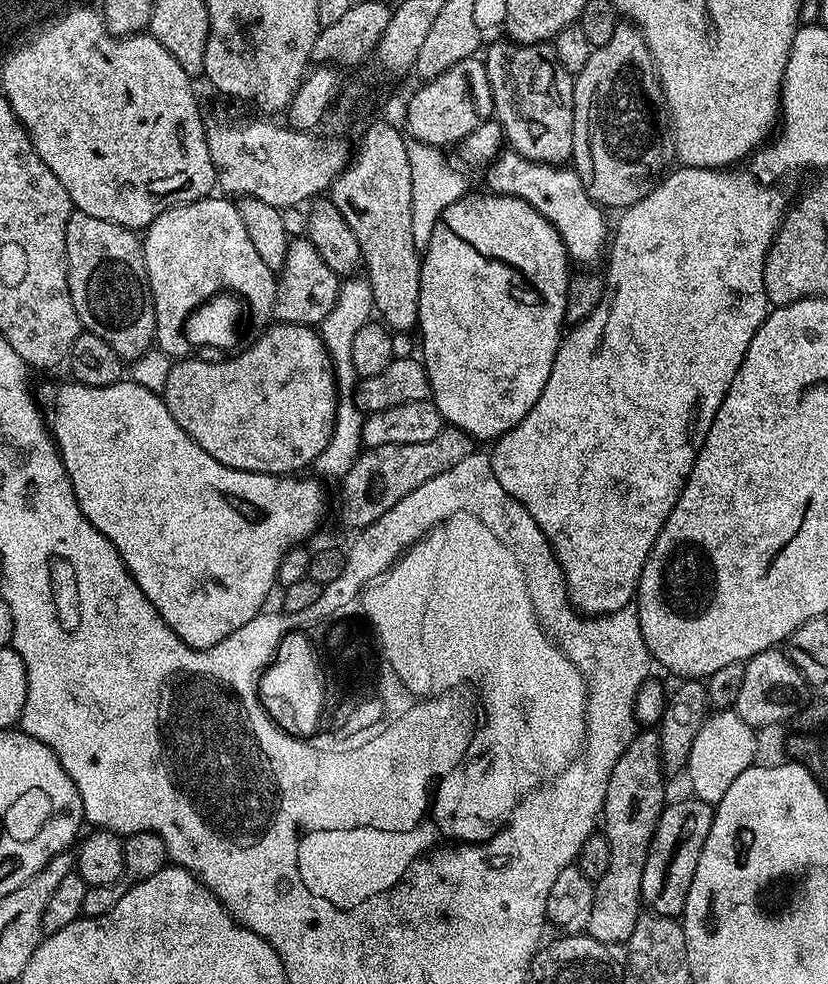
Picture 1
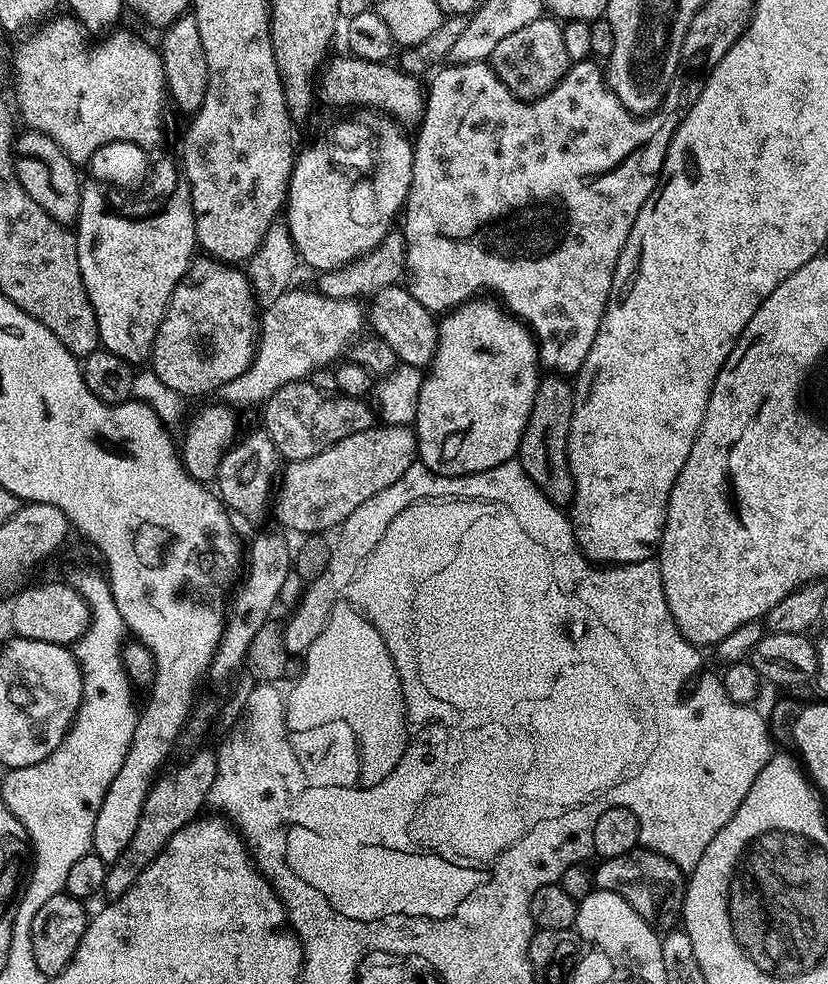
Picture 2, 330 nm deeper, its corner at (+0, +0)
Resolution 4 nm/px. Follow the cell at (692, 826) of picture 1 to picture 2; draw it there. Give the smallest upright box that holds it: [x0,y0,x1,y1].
[594,850,686,930]

